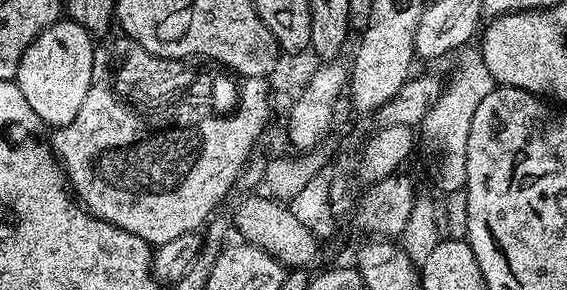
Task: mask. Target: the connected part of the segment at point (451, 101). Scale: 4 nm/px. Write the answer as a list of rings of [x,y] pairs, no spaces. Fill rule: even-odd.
[[[481,56],[466,57],[455,71],[450,83],[443,88],[437,102],[430,107],[418,126],[419,136],[440,147],[440,167],[436,171],[436,183],[443,194],[460,191],[467,181],[467,143],[473,114],[488,93],[495,89],[494,78],[488,73]]]

